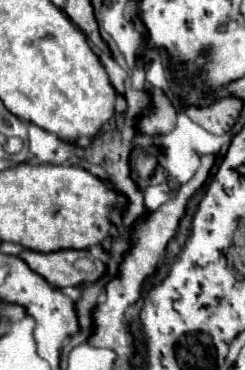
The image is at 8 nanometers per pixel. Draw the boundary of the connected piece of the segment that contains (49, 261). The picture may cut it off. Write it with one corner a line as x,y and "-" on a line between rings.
26,250
20,258
52,286
82,286
92,284
106,274
106,264
86,250
60,250
60,252
32,252

